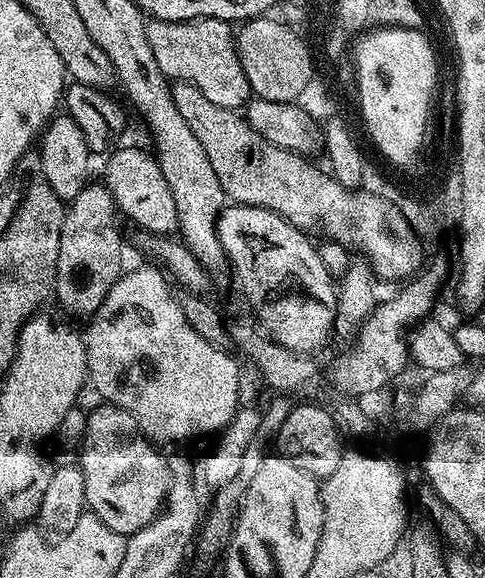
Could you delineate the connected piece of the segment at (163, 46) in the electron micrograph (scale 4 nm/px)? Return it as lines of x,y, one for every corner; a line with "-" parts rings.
195,18
192,22
159,22
157,20
150,20
147,21
146,31
148,32
148,44
152,44
152,56
156,56
156,64
160,64
160,72
164,72
167,79
187,82
196,88
200,88
200,92
204,92
204,96
208,96
208,100
212,100
212,104
220,104
220,108
241,111
246,103
250,101
252,95
250,85
248,84
248,76
244,76
244,68
238,59
236,34
232,29
231,23
221,22
215,18

